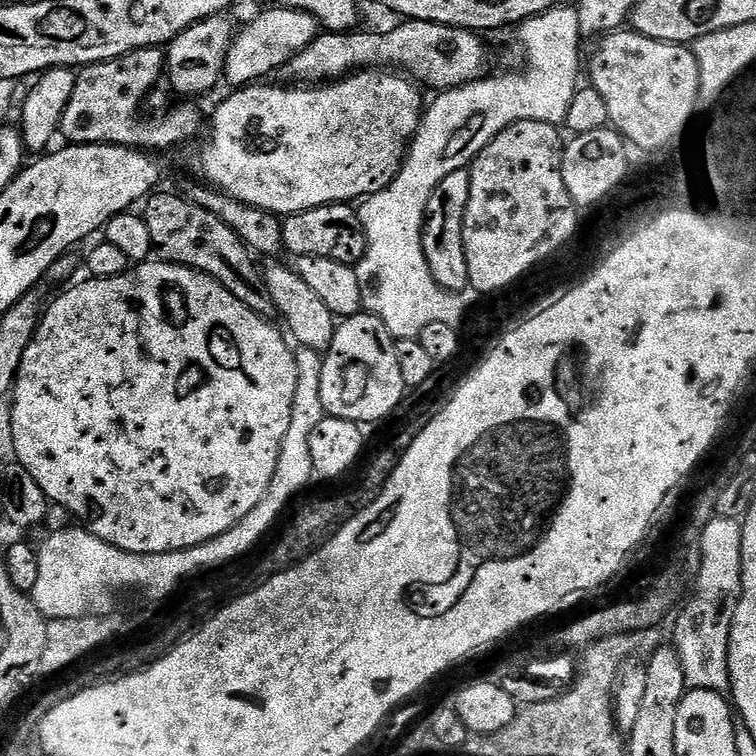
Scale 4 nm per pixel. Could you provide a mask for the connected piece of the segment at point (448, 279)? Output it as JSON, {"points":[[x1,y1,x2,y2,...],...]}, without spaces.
{"points":[[463,168,454,174,446,174,446,178,438,182,438,186,430,194,430,202,424,215,422,250,426,254,426,266,430,266,434,282,438,282,438,286,442,286,447,292,463,293,469,287,466,246,462,242,466,202,470,202,470,171]]}

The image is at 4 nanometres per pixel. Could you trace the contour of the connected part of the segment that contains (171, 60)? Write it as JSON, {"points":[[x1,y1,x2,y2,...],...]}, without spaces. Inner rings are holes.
{"points":[[227,15,211,16,172,39,166,48,166,84,180,95,180,98,196,98,208,92,224,75,226,54,232,45,234,24]]}

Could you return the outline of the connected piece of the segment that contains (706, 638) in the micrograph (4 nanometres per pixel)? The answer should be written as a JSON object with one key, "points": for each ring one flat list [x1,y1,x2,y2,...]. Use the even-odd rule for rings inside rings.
{"points":[[717,516,706,526,698,541,700,573,696,576,697,596,683,605,684,613,676,620,674,647,682,662,689,689,714,690,727,693,732,679,728,665,728,647,734,610,742,594,742,524]]}

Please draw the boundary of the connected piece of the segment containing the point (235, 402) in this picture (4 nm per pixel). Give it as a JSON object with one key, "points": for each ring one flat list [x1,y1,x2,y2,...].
{"points":[[140,262,129,267,127,272,118,274,114,278,85,279,85,284,73,283,69,292,64,292,52,305,43,309,40,324,36,327,36,337,26,346,26,354,22,354,22,366,16,375,16,383,10,393,12,400,12,448,16,451,15,459,34,477,34,482,42,486,42,490,52,504,62,506,72,515,83,527,93,532,102,542,110,542,127,552,137,552,138,554,158,554,159,552,181,552,183,548,193,548,202,542,210,542,218,538,218,534,226,534,226,530,233,528,266,494,270,482,274,478,274,470,278,470,278,454,282,446,282,438,286,438,286,429,290,427,290,410,294,410,294,390,298,390,298,366,296,365,296,353,290,347,285,333,272,325,271,319,254,314,226,286,222,286,214,278,210,278,205,272,196,272,193,268,183,268,181,264,165,264,163,262]]}

